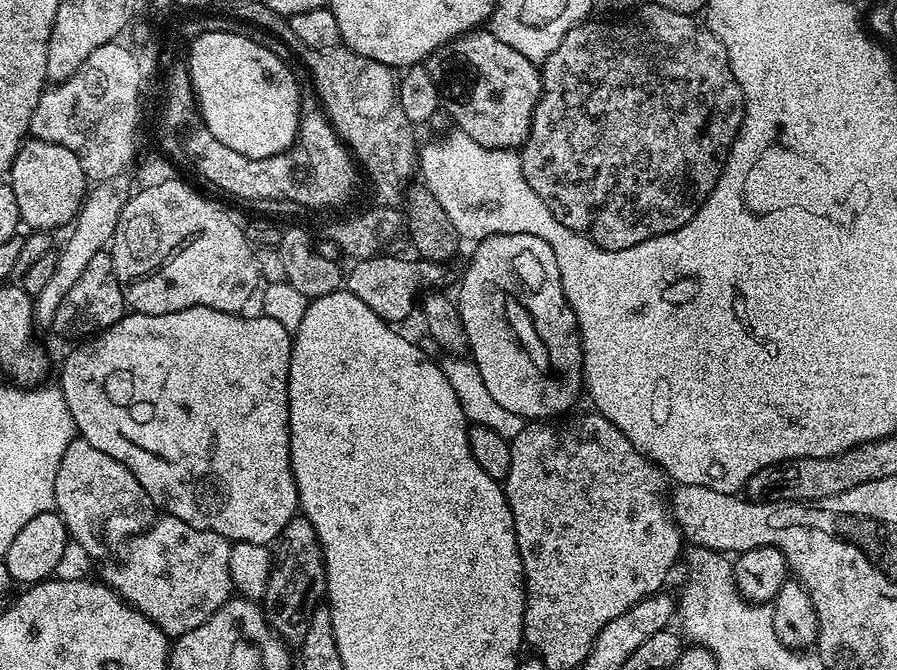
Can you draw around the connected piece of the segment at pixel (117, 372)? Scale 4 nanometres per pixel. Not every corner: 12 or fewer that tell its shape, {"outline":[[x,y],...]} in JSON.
{"outline":[[129,311],[65,358],[79,439],[161,513],[298,512],[293,333]]}

